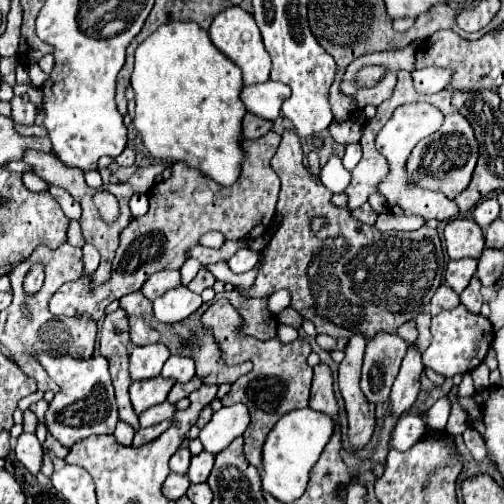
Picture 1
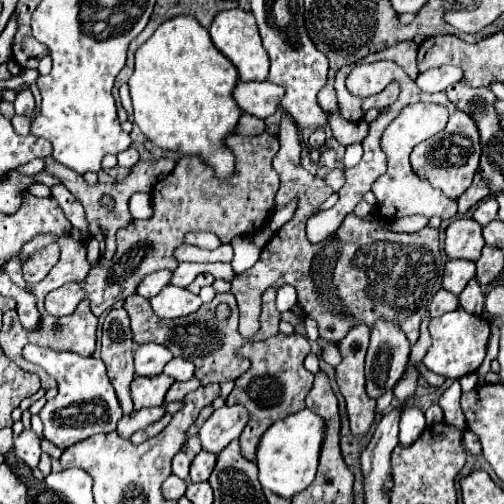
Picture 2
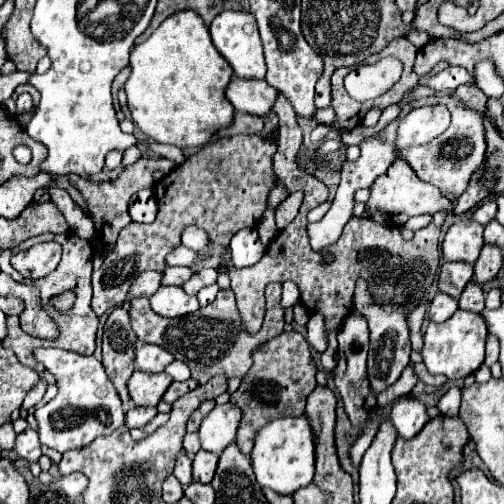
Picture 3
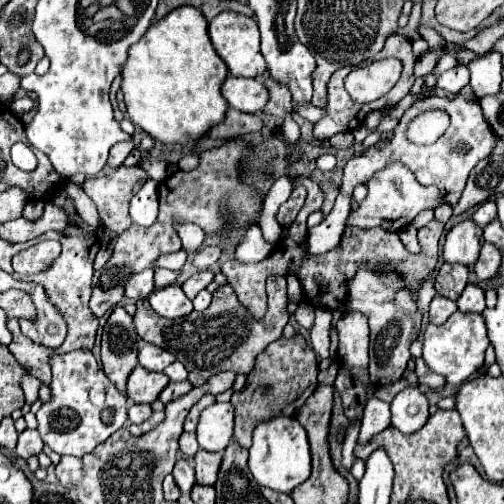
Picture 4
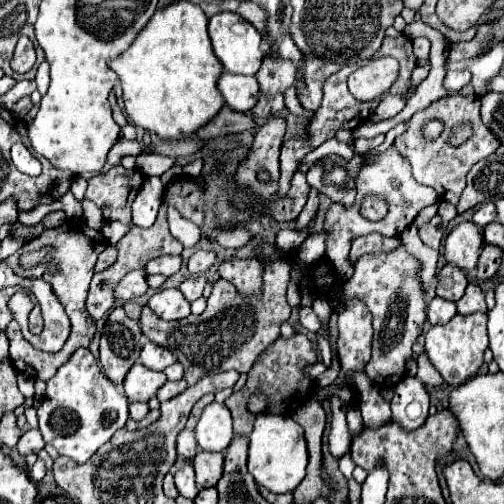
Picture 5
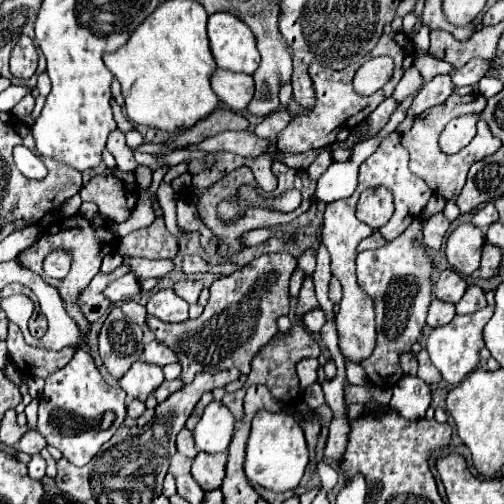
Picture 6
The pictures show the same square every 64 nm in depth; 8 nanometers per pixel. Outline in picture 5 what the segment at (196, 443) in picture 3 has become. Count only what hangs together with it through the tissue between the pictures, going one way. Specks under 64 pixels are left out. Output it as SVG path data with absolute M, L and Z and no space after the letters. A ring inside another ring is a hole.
M182 430L178 434L178 454L192 460L198 452L198 444L196 444L196 438L194 438L194 432L192 430Z

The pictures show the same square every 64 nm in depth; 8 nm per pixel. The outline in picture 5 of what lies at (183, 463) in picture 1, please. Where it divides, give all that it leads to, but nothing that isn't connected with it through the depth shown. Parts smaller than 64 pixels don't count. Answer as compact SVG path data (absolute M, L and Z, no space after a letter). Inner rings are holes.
M186 462L182 468L178 468L174 472L174 480L176 480L176 488L182 496L186 496L190 500L196 498L198 488L196 488L196 482L194 482L194 468L192 468L190 462Z

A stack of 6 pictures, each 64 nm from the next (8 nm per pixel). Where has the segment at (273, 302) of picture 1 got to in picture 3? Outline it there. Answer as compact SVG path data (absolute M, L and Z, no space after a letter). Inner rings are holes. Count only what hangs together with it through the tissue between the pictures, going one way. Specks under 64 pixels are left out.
M288 282L288 284L282 284L282 300L280 300L282 308L296 306L296 304L298 304L298 300L300 300L300 294L298 294L298 288L296 288L296 284L292 284L292 282Z

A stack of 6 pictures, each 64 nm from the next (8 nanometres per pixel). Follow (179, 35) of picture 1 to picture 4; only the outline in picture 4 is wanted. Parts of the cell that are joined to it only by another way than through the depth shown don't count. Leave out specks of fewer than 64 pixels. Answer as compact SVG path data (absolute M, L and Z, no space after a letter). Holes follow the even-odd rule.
M192 6L176 8L164 20L154 22L130 48L120 74L124 78L122 92L130 120L162 144L184 146L200 140L212 126L226 118L230 106L256 114L264 110L270 98L268 88L260 80L228 76L228 66L210 42L208 22Z

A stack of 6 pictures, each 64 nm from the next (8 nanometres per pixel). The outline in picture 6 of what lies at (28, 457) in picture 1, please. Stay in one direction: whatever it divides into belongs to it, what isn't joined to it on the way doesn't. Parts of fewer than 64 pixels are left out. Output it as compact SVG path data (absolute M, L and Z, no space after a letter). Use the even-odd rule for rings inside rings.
M28 430L22 438L20 438L20 442L18 442L18 448L20 448L20 452L26 452L26 454L38 454L42 448L46 446L46 440L44 440L44 436L38 432L38 430Z

